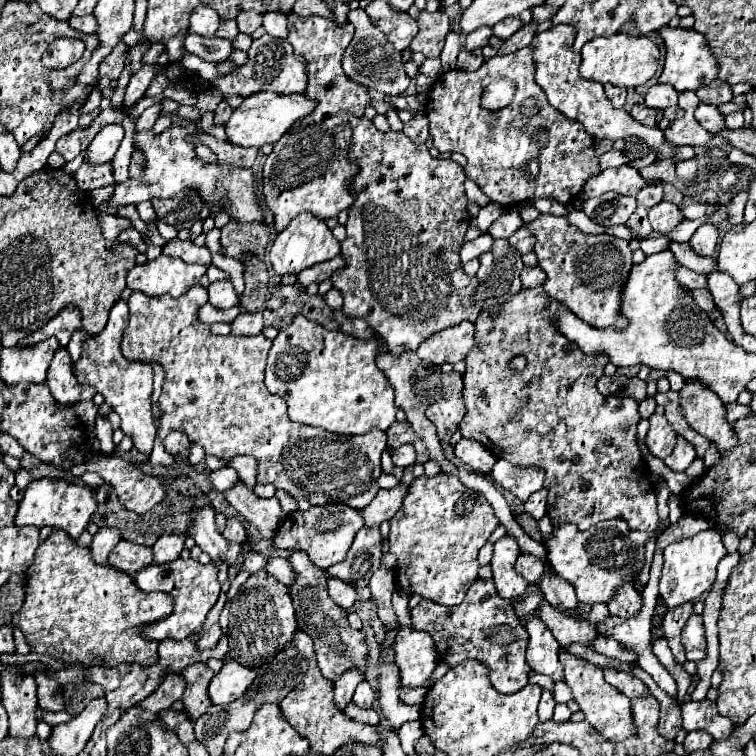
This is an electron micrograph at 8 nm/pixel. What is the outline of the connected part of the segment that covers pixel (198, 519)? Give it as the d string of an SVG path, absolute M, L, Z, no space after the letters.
M211 505L199 507L199 511L191 513L191 525L189 525L189 535L197 541L197 545L211 555L211 559L221 557L227 551L227 539L217 533L215 529L215 509Z

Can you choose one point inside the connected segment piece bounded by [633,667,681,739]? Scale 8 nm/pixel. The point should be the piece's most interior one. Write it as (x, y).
(670, 723)

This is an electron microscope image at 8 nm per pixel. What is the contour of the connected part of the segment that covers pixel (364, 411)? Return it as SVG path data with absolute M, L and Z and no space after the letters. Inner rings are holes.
M295 317L295 321L287 329L279 331L273 341L267 361L265 385L273 395L279 395L287 401L291 421L323 427L325 431L337 435L363 435L373 427L387 431L395 423L397 407L393 387L389 385L383 371L375 365L375 355L381 351L381 347L383 345L379 337L375 337L375 341L355 341L351 335L325 329L323 325L307 321L305 317Z

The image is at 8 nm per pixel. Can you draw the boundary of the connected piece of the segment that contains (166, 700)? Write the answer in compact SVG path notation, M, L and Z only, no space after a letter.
M167 675L163 685L159 685L159 689L153 691L139 705L143 705L143 709L147 709L147 711L165 711L165 709L171 709L171 705L177 699L181 699L183 689L185 689L185 681L183 681L181 675Z

